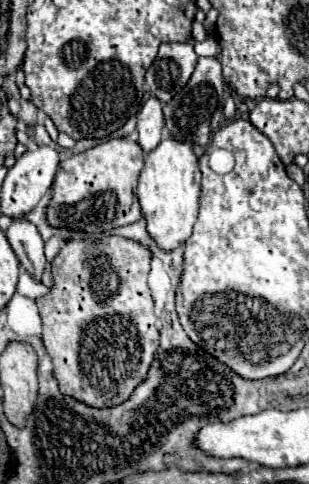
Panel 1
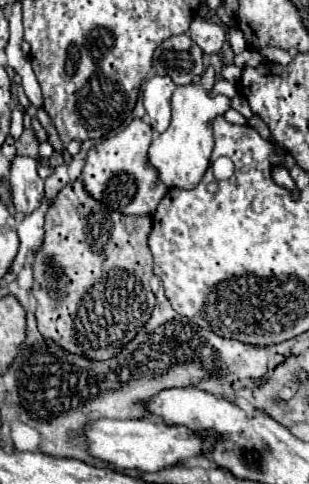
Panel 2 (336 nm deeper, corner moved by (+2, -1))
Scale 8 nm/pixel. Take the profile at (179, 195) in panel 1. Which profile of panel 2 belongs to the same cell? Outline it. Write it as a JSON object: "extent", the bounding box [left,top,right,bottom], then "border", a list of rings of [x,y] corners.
{"extent":[148,67,230,189],"border":[[[206,67],[198,85],[196,83],[178,85],[172,95],[172,123],[164,133],[158,133],[150,145],[148,159],[158,169],[160,179],[168,187],[190,189],[198,185],[198,181],[202,179],[210,165],[210,153],[214,147],[212,121],[230,109],[230,99],[226,95],[216,97],[210,95],[214,81],[216,81],[214,67]]]}

